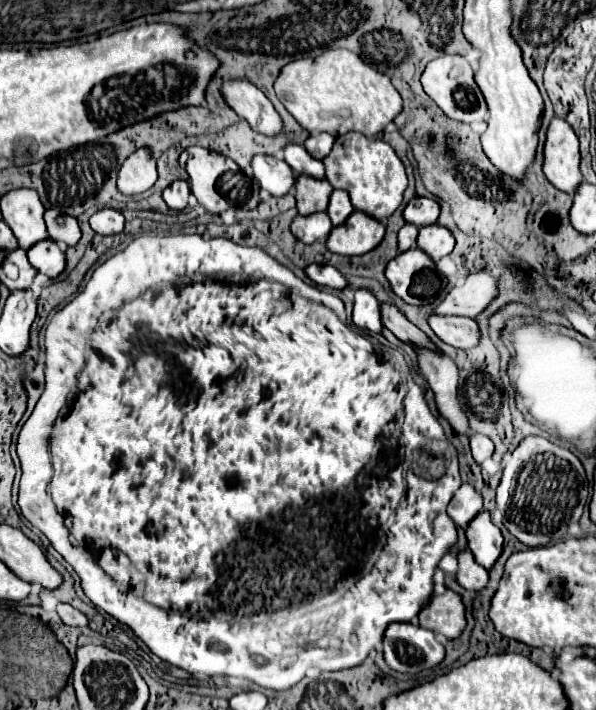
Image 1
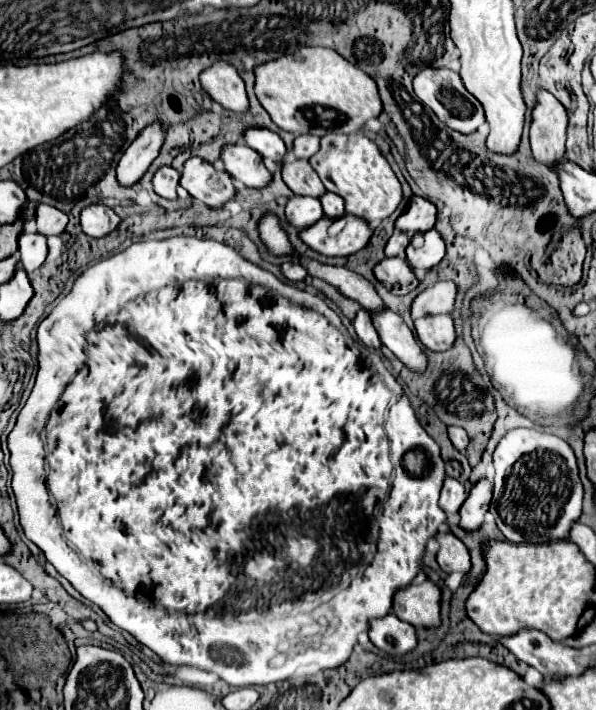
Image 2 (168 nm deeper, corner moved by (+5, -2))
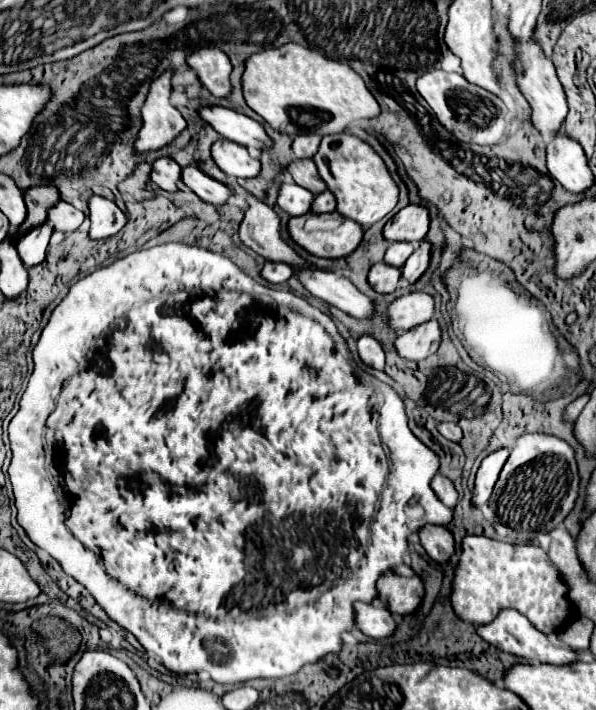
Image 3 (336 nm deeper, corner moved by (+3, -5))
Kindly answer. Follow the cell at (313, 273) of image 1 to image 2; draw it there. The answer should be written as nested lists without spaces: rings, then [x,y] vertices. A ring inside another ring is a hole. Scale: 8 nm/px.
[[[285,261],[281,263],[281,273],[289,279],[289,281],[303,281],[307,271],[303,265],[297,265],[295,261]]]

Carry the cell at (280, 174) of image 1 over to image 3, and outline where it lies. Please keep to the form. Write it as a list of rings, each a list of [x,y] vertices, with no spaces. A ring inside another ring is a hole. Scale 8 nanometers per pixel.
[[[231,140],[215,142],[211,146],[211,156],[225,174],[235,178],[255,178],[261,170],[261,162],[251,158],[245,146],[237,146]]]

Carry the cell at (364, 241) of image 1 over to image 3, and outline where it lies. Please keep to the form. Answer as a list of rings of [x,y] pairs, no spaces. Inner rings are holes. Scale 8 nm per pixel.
[[[339,212],[333,214],[305,214],[289,220],[291,238],[313,256],[321,258],[343,258],[349,256],[363,240],[363,228],[343,218]],[[337,220],[335,228],[323,230],[319,224]]]

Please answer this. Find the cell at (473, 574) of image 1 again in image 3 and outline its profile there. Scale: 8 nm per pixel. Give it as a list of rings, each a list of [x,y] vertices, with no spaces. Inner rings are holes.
[[[427,524],[425,528],[421,528],[419,538],[421,538],[421,544],[427,550],[427,554],[439,564],[447,564],[451,560],[451,556],[455,554],[455,540],[447,526]]]

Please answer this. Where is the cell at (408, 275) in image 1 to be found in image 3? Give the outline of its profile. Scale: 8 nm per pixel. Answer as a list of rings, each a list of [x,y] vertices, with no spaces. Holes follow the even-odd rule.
[[[385,262],[375,264],[369,272],[369,284],[381,294],[395,292],[399,288],[399,280],[401,280],[401,270]]]

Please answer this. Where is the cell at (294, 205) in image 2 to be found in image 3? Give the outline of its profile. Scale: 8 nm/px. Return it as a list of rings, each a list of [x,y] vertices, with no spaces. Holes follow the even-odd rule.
[[[283,184],[279,190],[279,198],[277,204],[281,206],[281,210],[285,210],[289,216],[303,216],[307,212],[311,212],[311,204],[313,204],[313,194],[297,184]]]

